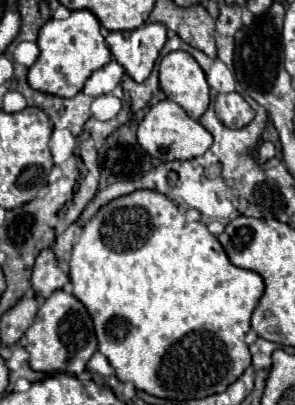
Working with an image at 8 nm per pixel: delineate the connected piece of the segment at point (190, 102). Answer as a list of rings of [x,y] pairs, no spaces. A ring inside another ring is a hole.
[[[176,50],[162,58],[160,88],[194,120],[198,120],[208,110],[210,88],[204,70],[188,52]]]

